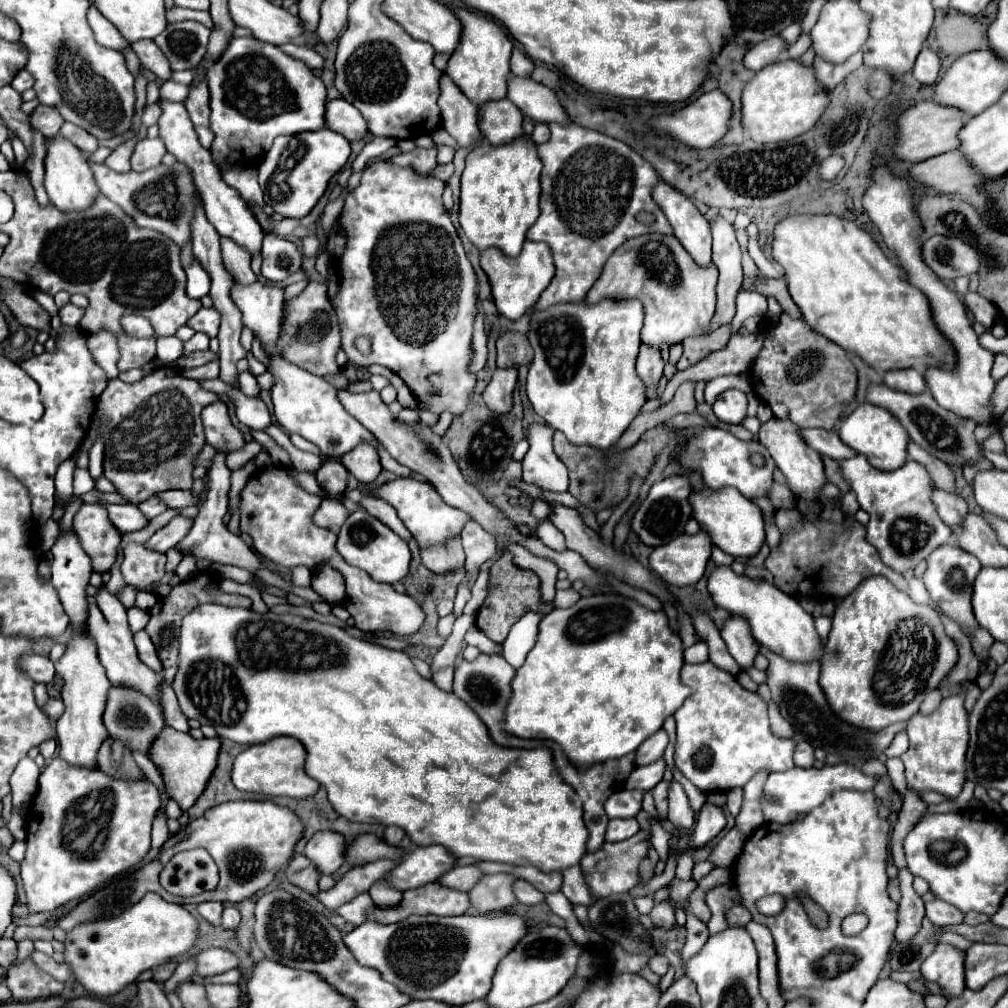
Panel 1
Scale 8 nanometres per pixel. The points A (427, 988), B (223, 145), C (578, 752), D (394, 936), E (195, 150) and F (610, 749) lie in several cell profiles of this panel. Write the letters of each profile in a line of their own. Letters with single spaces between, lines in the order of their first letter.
A D
B
C F
E

